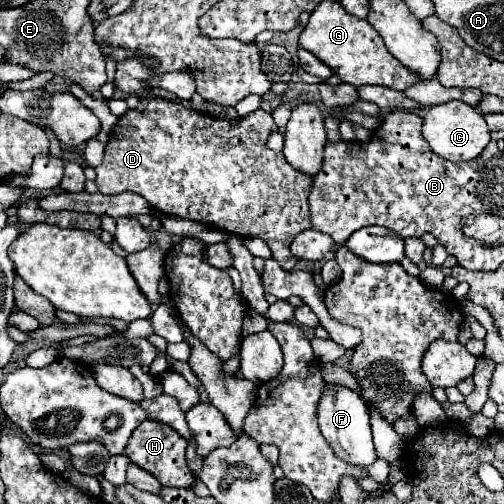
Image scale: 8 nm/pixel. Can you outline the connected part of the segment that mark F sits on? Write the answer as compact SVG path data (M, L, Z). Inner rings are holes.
M329 383L325 393L321 395L317 415L319 415L319 429L339 459L357 467L369 467L377 461L377 451L369 425L369 407L365 405L365 401L361 401L361 397L355 391L343 385Z

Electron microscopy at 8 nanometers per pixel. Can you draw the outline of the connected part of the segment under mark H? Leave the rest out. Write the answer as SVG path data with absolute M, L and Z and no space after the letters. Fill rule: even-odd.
M145 419L133 431L131 441L125 447L125 455L131 459L131 463L145 467L149 473L153 473L163 487L191 487L195 475L185 463L185 449L187 449L187 441L179 433L173 433L173 429L169 429L167 425Z

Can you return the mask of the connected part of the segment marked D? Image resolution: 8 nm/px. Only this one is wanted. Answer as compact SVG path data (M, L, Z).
M143 97L137 109L129 109L119 117L105 147L103 163L95 169L95 183L103 195L133 191L143 195L151 207L167 215L213 225L239 237L259 237L269 245L273 259L285 271L291 271L297 265L297 259L289 249L291 241L297 233L311 227L307 205L311 177L293 169L281 153L273 153L267 147L271 129L273 117L261 107L247 117L229 121L215 119L209 113L187 109L181 103L161 97Z

